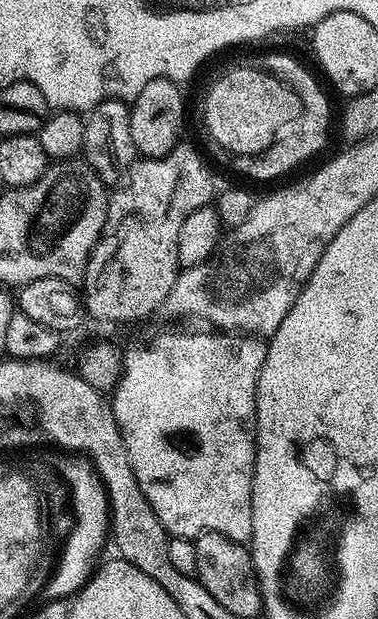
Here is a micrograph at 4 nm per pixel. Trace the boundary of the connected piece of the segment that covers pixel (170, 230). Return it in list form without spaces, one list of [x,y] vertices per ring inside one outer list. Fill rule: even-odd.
[[[181,146],[165,162],[148,163],[140,158],[115,183],[108,200],[108,213],[112,216],[120,214],[120,223],[116,226],[116,251],[112,254],[112,263],[101,272],[96,286],[82,294],[91,321],[93,318],[96,322],[140,322],[150,317],[163,302],[165,305],[169,301],[176,276],[182,269],[178,260],[178,232],[182,232],[182,224],[190,212],[209,205],[218,194],[218,178],[201,165],[200,153],[196,146],[191,149]]]

